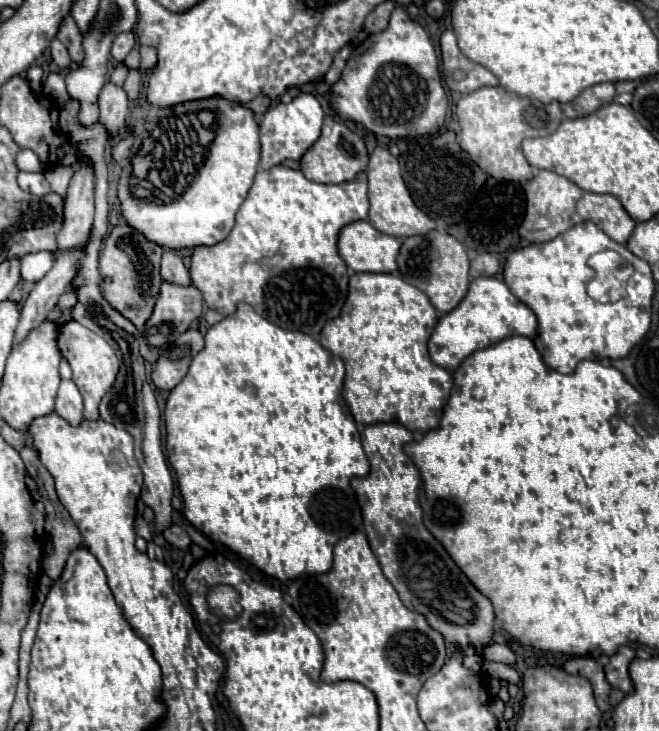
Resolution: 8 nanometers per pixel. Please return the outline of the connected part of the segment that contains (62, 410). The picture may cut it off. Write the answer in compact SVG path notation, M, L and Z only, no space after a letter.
M61 380L55 400L55 412L69 424L79 424L79 420L83 418L83 396L73 380Z

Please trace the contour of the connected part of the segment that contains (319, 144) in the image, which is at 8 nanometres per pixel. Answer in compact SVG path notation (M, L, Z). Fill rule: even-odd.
M325 116L321 138L301 158L301 172L311 182L343 184L343 182L355 180L361 172L365 172L367 162L369 162L369 154L367 154L363 138L359 134L355 134L343 120L339 120L335 116Z

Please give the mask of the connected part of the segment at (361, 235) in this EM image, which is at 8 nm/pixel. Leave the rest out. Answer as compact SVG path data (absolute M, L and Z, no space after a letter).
M367 220L347 224L339 234L339 254L353 272L397 272L401 242L375 230Z

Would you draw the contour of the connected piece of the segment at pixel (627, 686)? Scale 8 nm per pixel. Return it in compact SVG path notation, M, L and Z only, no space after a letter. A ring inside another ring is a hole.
M623 646L623 648L619 648L617 654L611 656L609 664L605 666L607 682L613 688L619 688L625 694L633 692L633 682L631 682L631 676L629 676L629 664L633 660L635 660L635 650L629 648L629 646Z

